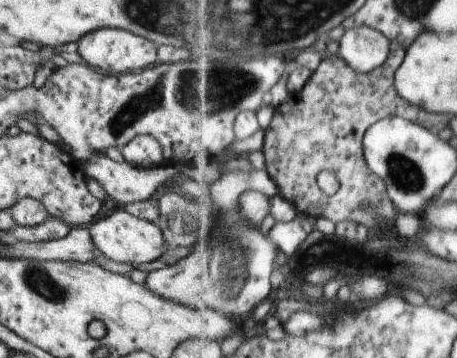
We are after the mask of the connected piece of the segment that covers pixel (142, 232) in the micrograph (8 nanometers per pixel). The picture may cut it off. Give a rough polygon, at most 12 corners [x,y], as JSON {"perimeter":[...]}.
{"perimeter":[[122,207],[92,222],[100,253],[133,265],[166,250],[156,223]]}

